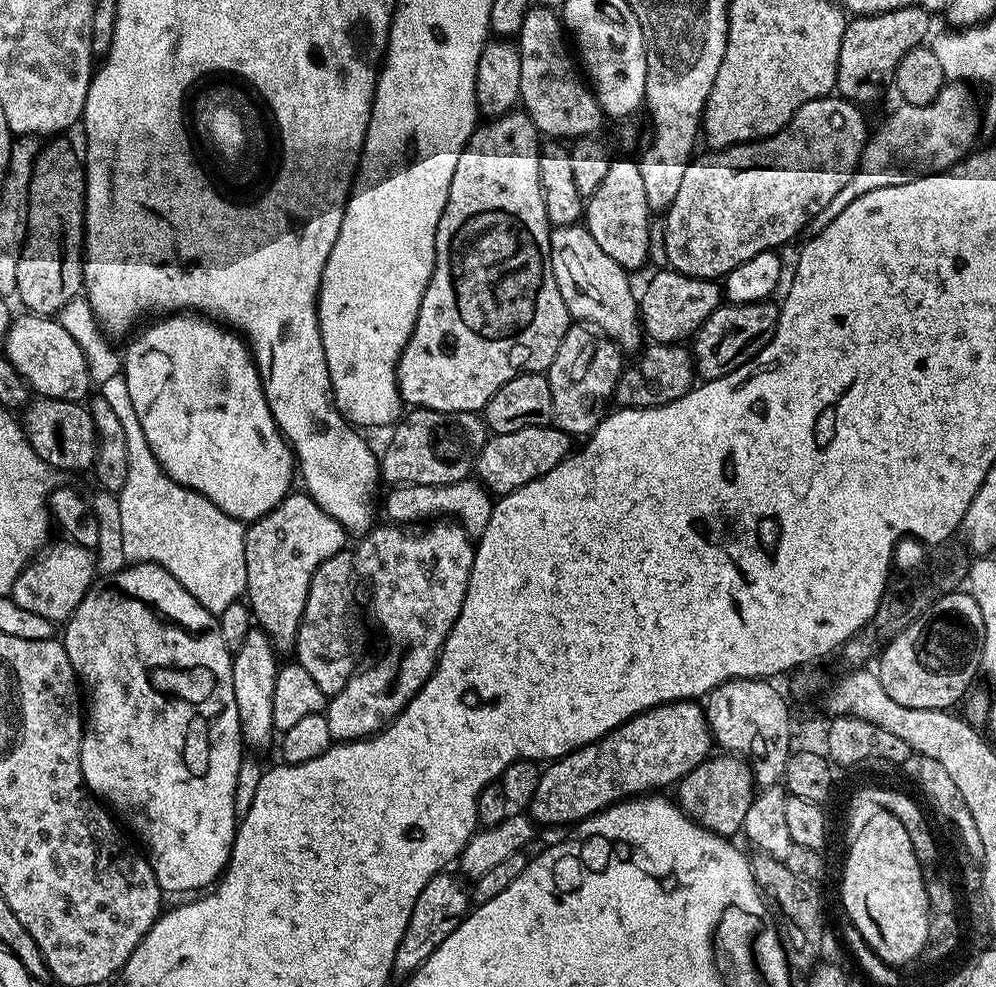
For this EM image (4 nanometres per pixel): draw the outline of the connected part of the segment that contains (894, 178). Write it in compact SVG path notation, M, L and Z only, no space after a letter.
M948 82L938 98L926 106L897 103L897 108L889 114L884 125L869 135L852 180L842 186L838 194L834 194L830 206L826 206L822 214L812 219L811 231L819 234L826 230L826 226L830 226L830 222L834 222L834 218L838 218L838 214L842 214L850 202L854 202L854 198L862 198L862 194L870 194L870 190L882 190L882 186L902 186L935 172L946 172L959 164L969 155L973 147L971 144L980 132L980 112L976 109L971 90L963 83Z

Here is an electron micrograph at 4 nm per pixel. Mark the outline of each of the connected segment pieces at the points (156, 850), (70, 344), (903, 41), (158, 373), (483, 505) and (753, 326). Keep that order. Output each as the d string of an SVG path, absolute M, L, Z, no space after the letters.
M129 563L127 566L118 567L115 572L104 579L106 580L101 579L93 583L92 589L82 598L82 602L76 607L74 614L68 617L62 628L64 649L86 693L84 737L80 739L84 783L87 784L88 791L101 801L109 805L117 804L122 811L133 812L136 815L129 818L128 824L140 835L139 843L146 849L146 855L152 861L154 878L158 882L161 893L192 892L188 894L196 894L215 885L216 881L223 876L224 867L227 866L232 853L232 843L238 827L238 817L234 810L234 790L238 782L238 770L242 759L242 753L240 753L242 737L238 722L238 702L234 702L232 653L229 652L226 642L222 642L219 619L210 610L206 610L202 602L196 601L194 594L190 594L186 586L178 582L178 578L167 575L162 566L139 566Z
M17 315L6 334L3 355L12 363L14 370L24 376L24 381L37 397L49 400L83 401L89 395L93 369L86 362L82 346L70 336L69 331L51 316Z
M906 6L898 10L883 12L877 16L857 16L849 19L844 25L842 50L838 50L838 74L836 75L835 91L843 99L850 100L857 106L874 103L883 94L884 87L887 84L889 87L893 83L900 59L910 49L921 47L929 39L928 20L930 20L930 13L918 6Z
M168 314L157 320L160 321L150 325L149 328L141 327L140 336L133 335L127 341L128 349L123 349L122 352L122 374L126 378L126 387L130 390L134 410L138 414L138 423L142 425L142 434L146 434L146 442L150 442L150 450L154 458L158 458L162 470L167 476L174 478L174 482L210 498L210 502L214 502L218 510L230 514L235 520L241 522L260 520L267 512L277 508L284 501L284 497L293 491L294 453L288 441L284 439L284 435L280 433L275 418L270 414L270 406L266 402L264 393L264 383L260 380L260 371L252 358L252 349L248 347L243 335L237 334L223 323L209 320L199 314Z
M475 478L459 480L457 484L401 484L393 487L388 497L383 497L382 512L389 521L401 526L412 526L417 522L428 522L433 518L451 518L468 531L469 536L479 538L486 530L486 522L490 522L490 514L494 503L487 488Z
M771 299L749 304L724 302L709 314L706 322L702 322L702 326L694 333L690 344L692 358L696 362L696 374L701 381L717 380L738 370L738 366L750 362L768 345L770 338L774 338L780 317L779 307L772 303Z

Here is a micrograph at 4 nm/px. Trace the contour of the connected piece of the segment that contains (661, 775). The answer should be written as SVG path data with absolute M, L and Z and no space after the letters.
M675 700L669 704L659 704L657 708L646 710L642 714L638 714L634 718L630 718L622 726L618 726L612 732L608 732L601 740L597 740L595 744L587 744L578 750L574 750L570 754L561 756L559 760L549 763L547 767L540 773L540 781L538 782L538 790L534 794L534 798L528 803L527 811L530 813L533 821L537 825L543 824L568 824L575 825L577 822L592 816L596 812L601 812L604 808L609 808L612 804L616 804L620 800L626 800L633 796L642 796L645 794L655 793L657 790L664 790L664 787L675 785L686 774L690 774L701 762L707 760L713 751L714 741L712 739L712 731L708 725L708 719L704 713L703 707L696 700Z

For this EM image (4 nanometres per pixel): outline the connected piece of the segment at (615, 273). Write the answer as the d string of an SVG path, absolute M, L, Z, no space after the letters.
M568 224L564 228L552 228L552 269L562 302L566 302L566 310L573 321L599 330L625 353L635 353L641 347L640 306L637 293L632 293L629 273L590 238L587 227Z

